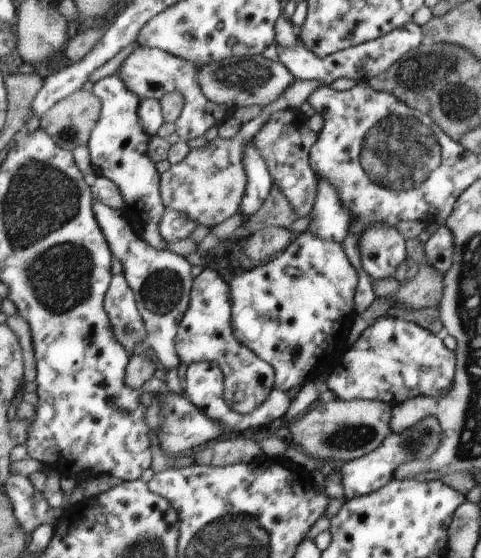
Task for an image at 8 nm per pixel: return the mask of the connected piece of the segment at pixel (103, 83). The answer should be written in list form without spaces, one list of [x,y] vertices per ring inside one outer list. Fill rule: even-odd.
[[[119,69],[114,74],[96,81],[92,91],[102,99],[102,117],[90,135],[87,145],[96,175],[108,177],[119,186],[125,200],[122,211],[127,215],[133,229],[138,232],[140,239],[153,249],[167,250],[168,241],[161,233],[161,223],[167,209],[162,198],[162,174],[159,174],[157,165],[150,153],[147,153],[153,135],[144,128],[139,115],[143,99],[128,88]]]

